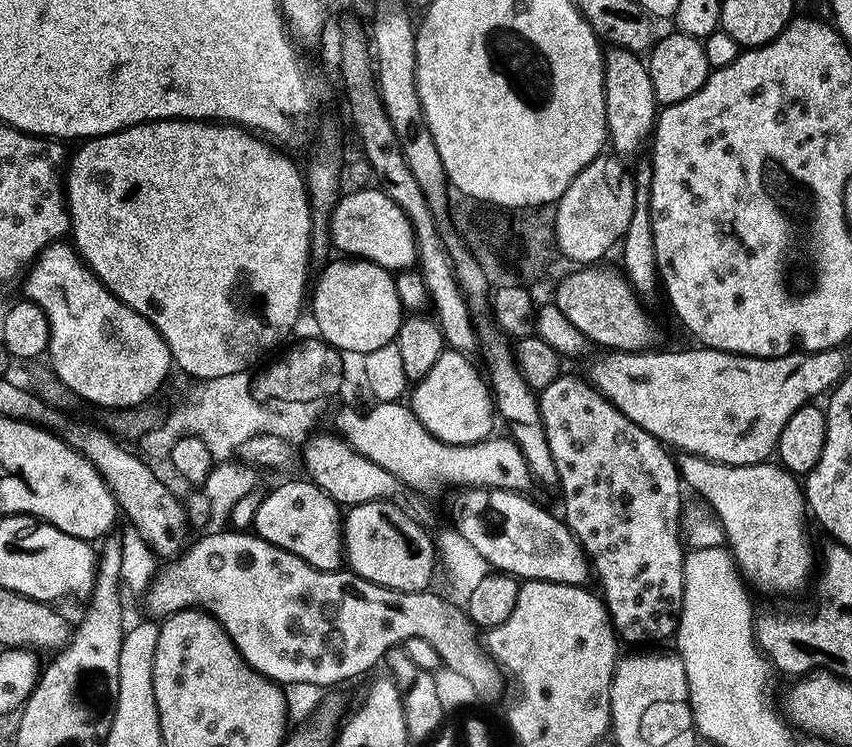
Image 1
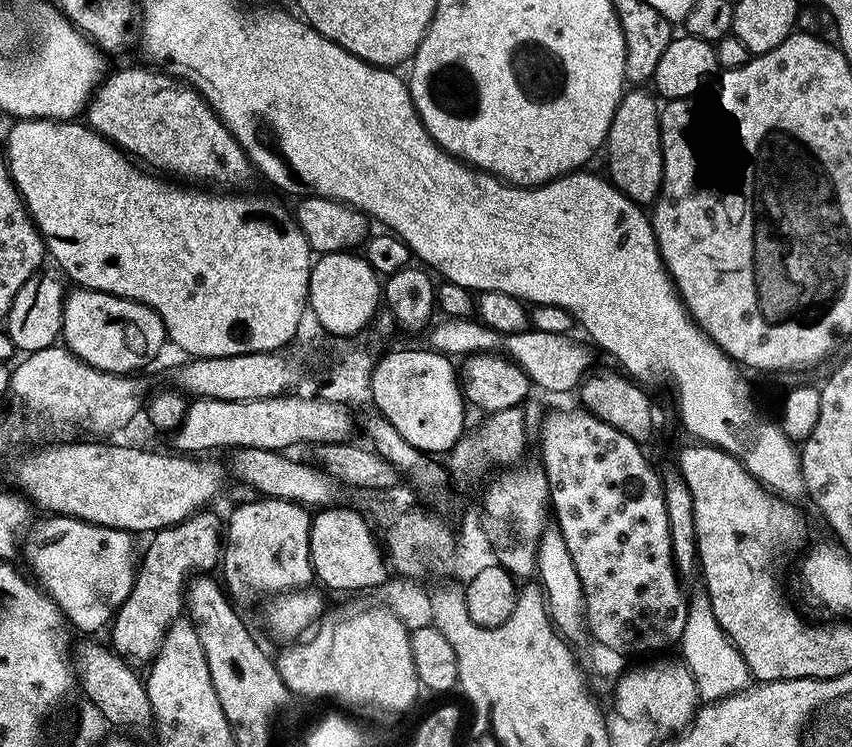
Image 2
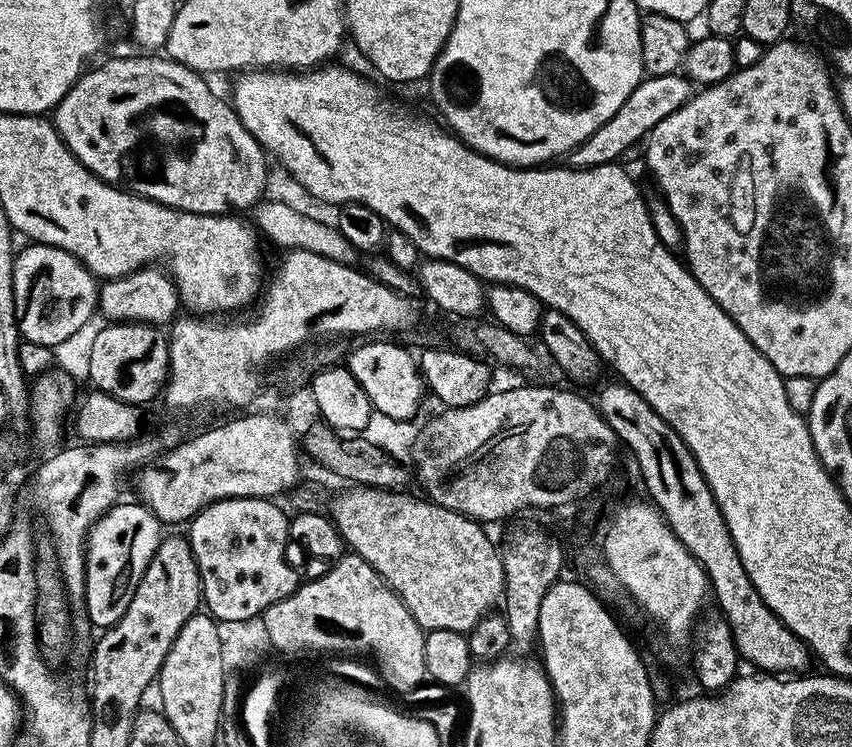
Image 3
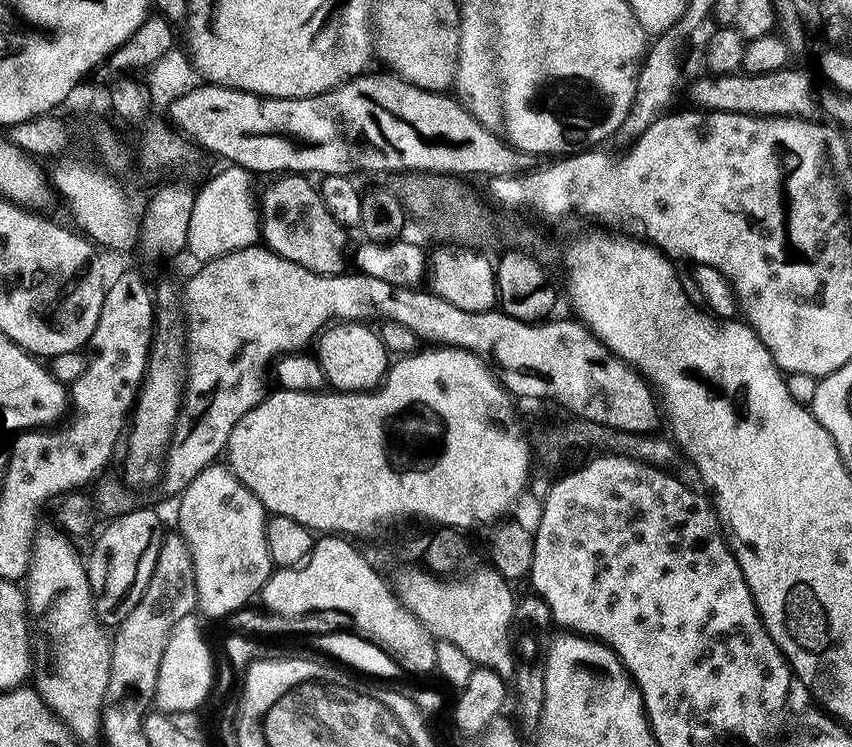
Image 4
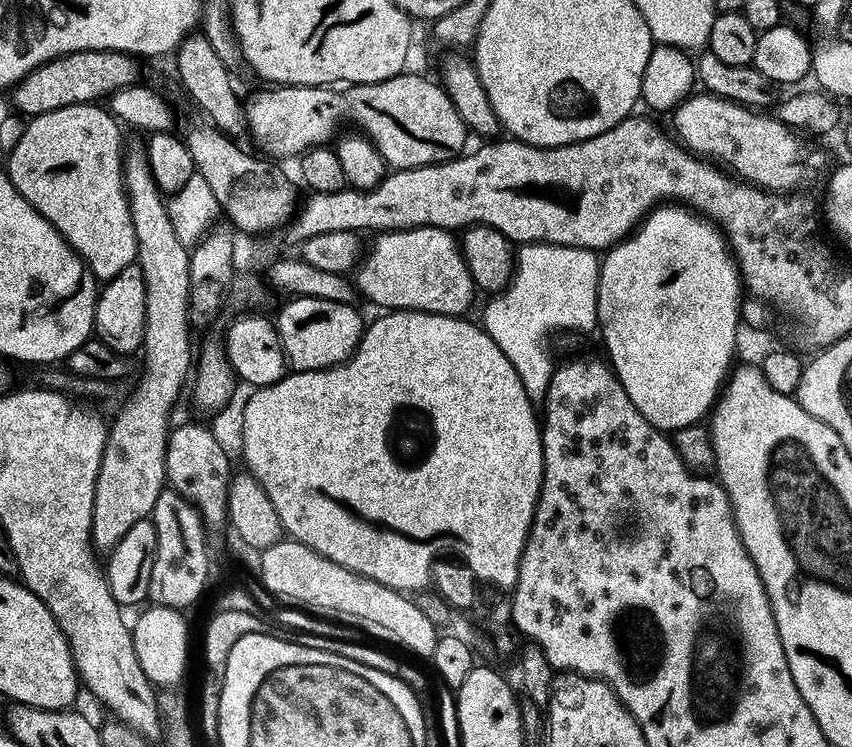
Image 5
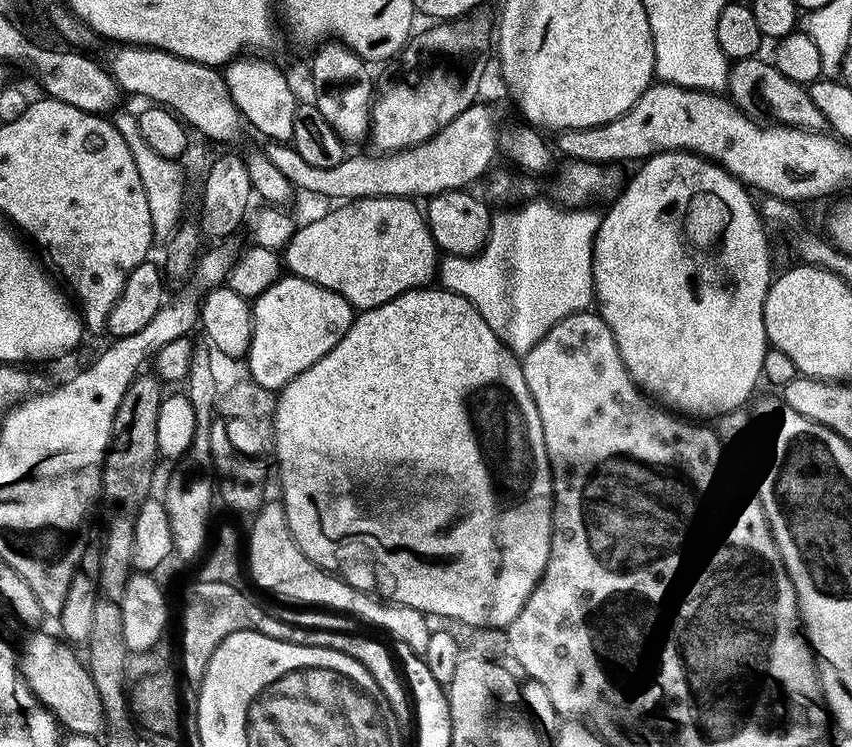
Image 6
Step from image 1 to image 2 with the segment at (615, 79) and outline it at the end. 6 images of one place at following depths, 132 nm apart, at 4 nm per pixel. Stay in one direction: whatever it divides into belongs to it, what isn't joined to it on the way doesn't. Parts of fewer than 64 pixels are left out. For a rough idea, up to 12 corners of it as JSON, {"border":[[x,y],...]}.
{"border":[[622,95],[604,152],[609,180],[641,206],[664,181],[660,106]]}

